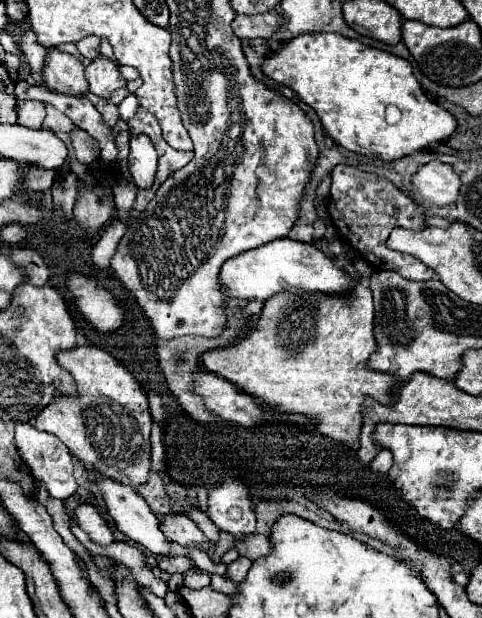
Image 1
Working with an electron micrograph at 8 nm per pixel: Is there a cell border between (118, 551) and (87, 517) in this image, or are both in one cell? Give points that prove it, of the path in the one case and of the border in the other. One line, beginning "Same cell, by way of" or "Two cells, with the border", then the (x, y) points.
Two cells, with the border (74, 517), (77, 518), (79, 527), (81, 527), (90, 536), (90, 538), (98, 545), (108, 546), (109, 544), (112, 544), (114, 541)

